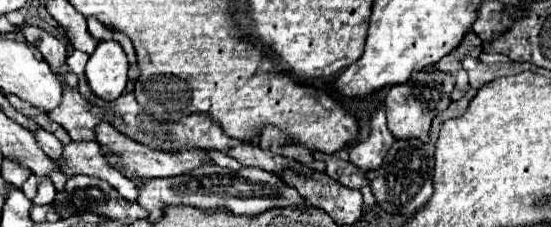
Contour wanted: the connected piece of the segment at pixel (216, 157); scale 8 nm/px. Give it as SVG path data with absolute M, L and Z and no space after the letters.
M207 150L207 156L211 158L211 162L213 164L217 164L217 166L221 166L221 168L229 168L229 170L241 170L241 166L233 160L233 158L229 158L229 156L225 156L225 154L221 154L221 152L213 152L213 150Z

